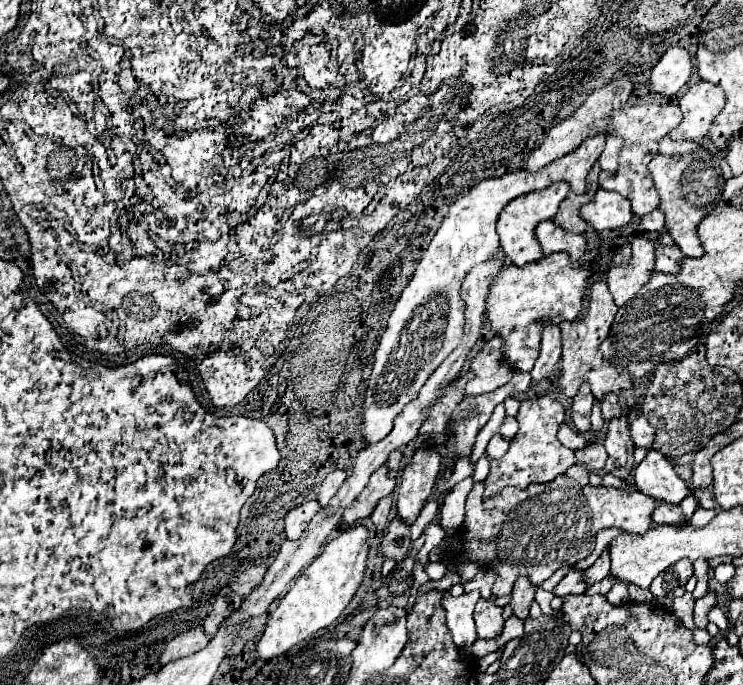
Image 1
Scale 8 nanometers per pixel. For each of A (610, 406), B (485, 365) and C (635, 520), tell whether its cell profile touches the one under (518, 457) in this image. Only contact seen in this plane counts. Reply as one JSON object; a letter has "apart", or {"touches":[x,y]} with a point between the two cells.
{"A":"apart","B":"apart","C":{"touches":[517,487]}}

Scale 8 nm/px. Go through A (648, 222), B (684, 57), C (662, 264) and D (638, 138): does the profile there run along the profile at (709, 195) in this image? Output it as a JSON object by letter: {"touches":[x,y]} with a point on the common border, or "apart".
{"A":{"touches":[664,217]},"B":"apart","C":{"touches":[681,250]},"D":{"touches":[653,180]}}

